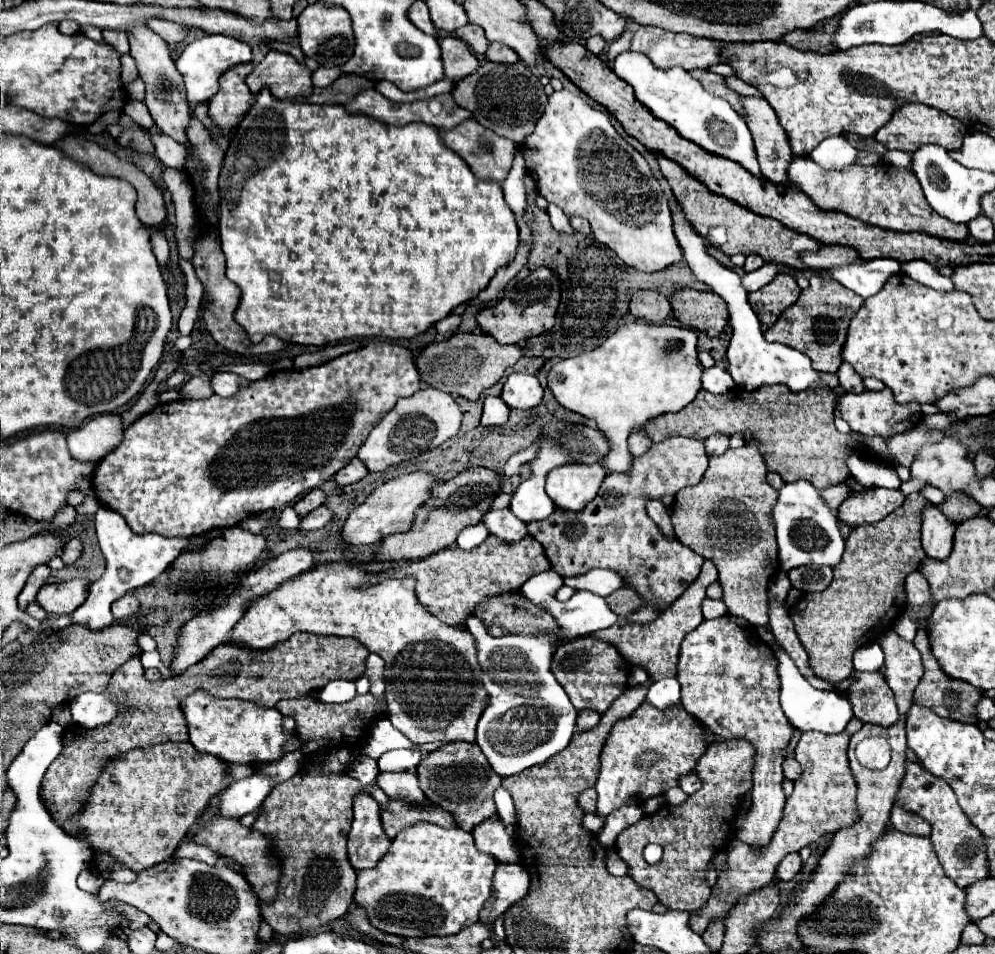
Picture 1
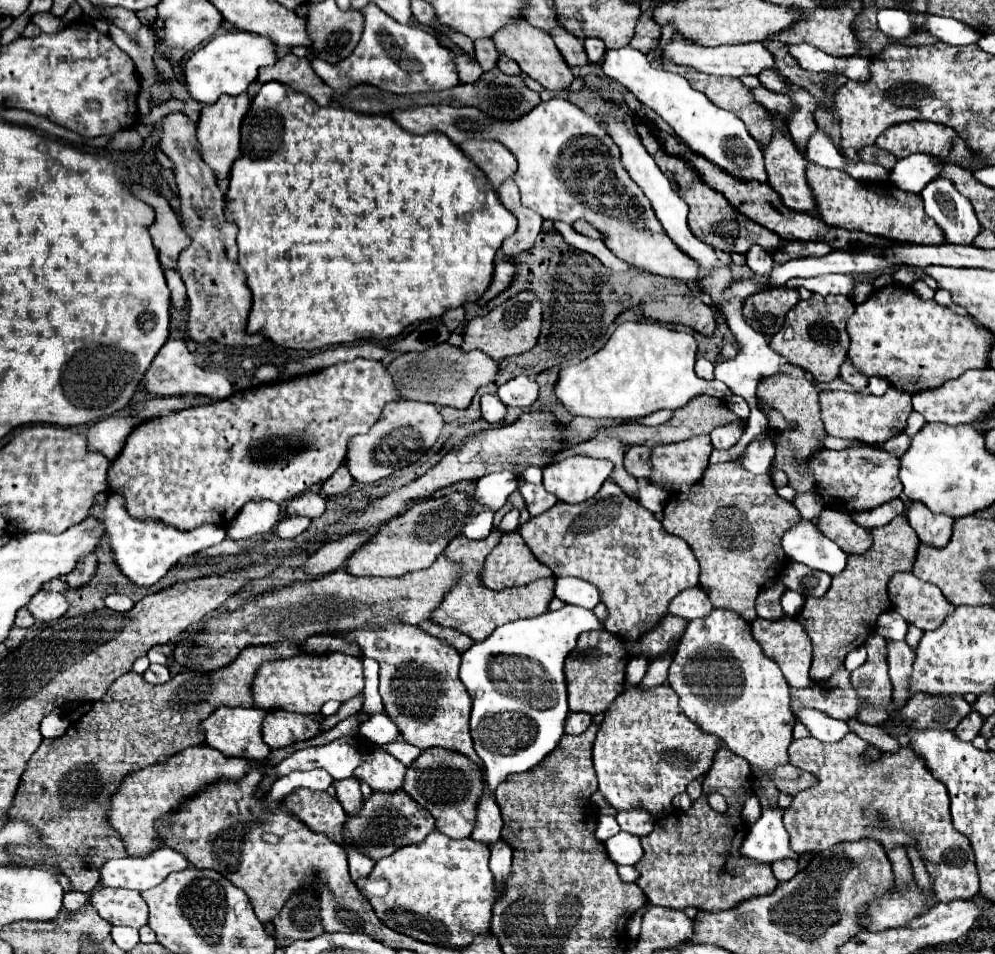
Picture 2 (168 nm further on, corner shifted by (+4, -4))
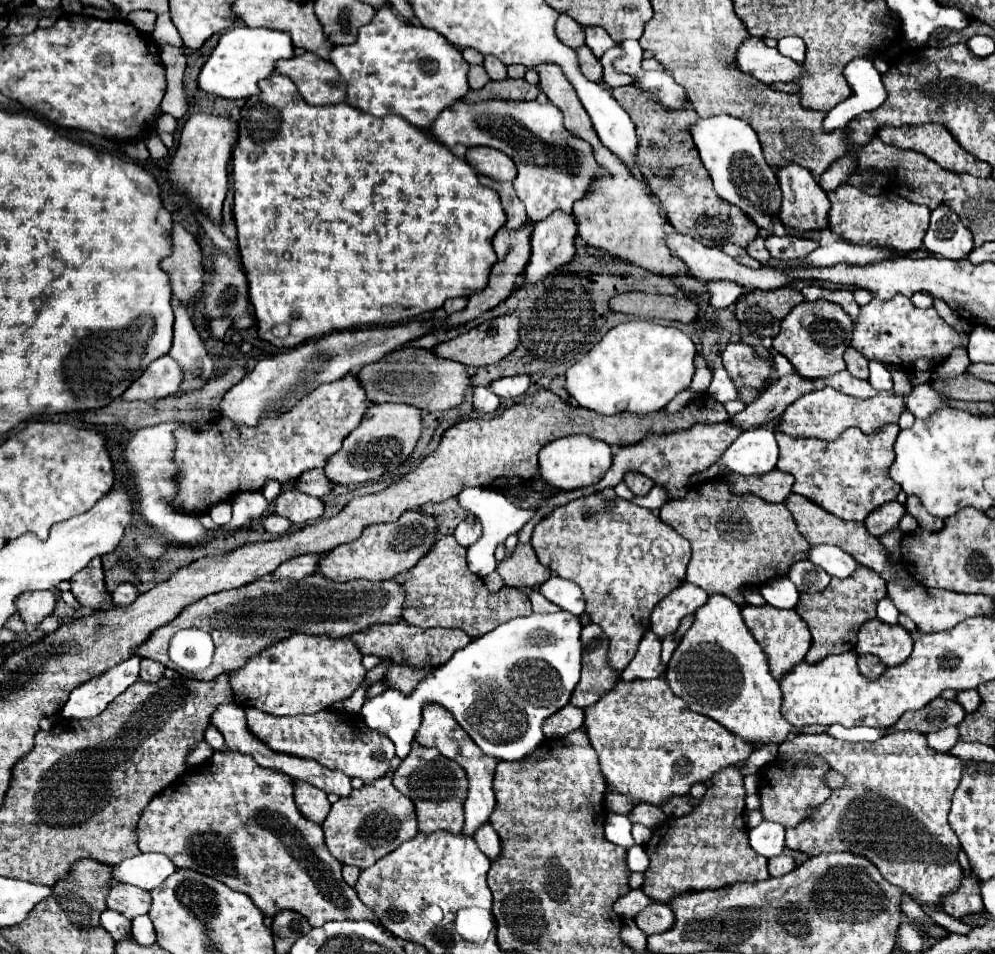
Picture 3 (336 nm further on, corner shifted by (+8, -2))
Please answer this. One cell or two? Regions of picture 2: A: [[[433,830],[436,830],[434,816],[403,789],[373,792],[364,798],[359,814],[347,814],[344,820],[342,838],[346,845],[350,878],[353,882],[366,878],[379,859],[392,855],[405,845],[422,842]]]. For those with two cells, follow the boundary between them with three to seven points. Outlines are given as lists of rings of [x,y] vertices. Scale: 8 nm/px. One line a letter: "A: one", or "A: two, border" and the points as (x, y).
A: two, border (346, 845), (353, 844), (375, 861)

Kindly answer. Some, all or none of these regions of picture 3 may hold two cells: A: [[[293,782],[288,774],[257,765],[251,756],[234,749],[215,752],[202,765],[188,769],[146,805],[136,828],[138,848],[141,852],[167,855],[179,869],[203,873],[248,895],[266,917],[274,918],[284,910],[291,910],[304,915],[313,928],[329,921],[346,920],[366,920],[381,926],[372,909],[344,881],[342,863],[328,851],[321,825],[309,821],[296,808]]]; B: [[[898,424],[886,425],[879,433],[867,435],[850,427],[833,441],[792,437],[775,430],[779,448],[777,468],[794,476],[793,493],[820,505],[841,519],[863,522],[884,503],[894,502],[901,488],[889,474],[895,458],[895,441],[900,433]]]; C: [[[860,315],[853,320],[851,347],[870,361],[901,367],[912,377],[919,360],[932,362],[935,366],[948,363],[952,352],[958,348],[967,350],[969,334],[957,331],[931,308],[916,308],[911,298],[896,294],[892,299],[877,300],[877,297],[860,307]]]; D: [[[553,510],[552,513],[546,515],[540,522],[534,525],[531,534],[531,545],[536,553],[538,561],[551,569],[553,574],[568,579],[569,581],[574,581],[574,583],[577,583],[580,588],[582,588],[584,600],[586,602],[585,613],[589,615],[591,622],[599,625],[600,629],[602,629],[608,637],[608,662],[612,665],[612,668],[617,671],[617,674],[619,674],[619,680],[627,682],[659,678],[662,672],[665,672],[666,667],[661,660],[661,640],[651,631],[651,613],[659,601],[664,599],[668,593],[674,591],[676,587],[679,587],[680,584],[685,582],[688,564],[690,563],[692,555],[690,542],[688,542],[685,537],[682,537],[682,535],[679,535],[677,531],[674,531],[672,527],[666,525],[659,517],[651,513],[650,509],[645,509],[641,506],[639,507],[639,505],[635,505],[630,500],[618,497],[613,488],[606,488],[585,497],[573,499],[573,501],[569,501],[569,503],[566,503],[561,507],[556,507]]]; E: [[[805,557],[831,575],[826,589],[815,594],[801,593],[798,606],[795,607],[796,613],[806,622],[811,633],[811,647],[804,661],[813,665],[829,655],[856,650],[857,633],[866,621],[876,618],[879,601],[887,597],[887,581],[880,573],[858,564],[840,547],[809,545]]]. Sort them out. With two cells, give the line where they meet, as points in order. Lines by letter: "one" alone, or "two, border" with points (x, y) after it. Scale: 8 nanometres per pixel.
A: one
B: one
C: one
D: two, border (650, 630), (641, 637), (636, 652), (619, 674)
E: two, border (859, 564), (849, 576), (831, 578)

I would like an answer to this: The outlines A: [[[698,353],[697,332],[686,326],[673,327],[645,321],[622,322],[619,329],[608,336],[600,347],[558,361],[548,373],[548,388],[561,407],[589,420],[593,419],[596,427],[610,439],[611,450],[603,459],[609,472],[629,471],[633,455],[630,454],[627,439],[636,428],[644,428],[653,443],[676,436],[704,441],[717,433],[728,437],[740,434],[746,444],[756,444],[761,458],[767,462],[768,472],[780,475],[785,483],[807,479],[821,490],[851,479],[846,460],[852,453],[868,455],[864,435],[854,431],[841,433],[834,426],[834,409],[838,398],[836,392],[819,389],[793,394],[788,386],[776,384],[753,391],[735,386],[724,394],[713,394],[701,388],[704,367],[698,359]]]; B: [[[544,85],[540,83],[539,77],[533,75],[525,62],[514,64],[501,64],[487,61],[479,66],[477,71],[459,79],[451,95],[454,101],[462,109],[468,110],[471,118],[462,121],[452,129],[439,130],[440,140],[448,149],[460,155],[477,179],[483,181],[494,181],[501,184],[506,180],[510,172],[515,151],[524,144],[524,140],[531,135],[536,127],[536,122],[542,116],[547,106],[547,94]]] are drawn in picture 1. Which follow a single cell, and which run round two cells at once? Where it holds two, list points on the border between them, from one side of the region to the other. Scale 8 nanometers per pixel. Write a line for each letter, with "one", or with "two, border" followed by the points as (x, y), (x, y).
A: two, border (701, 388), (693, 399), (680, 410), (660, 414), (649, 420), (642, 427)
B: two, border (471, 118), (475, 118), (497, 134), (509, 138), (518, 147)

